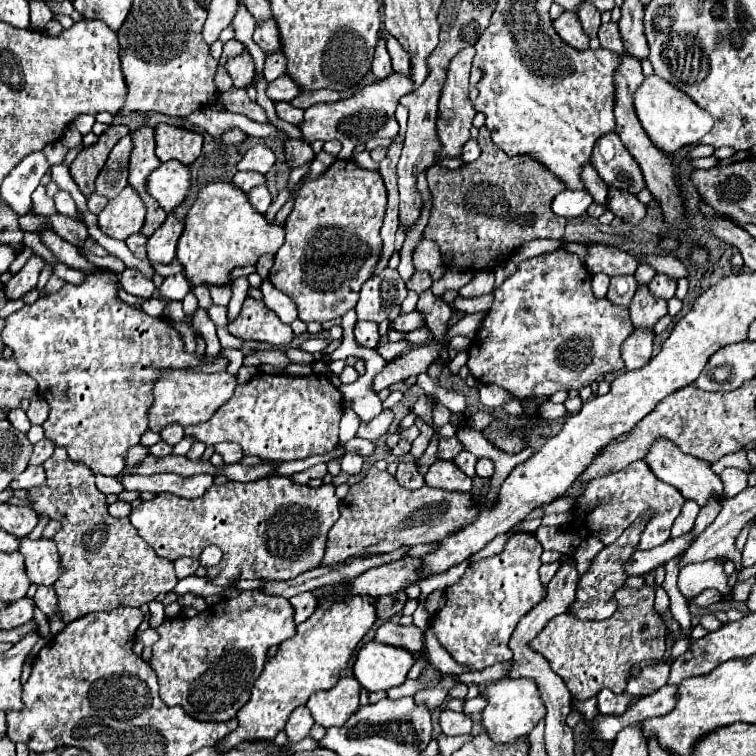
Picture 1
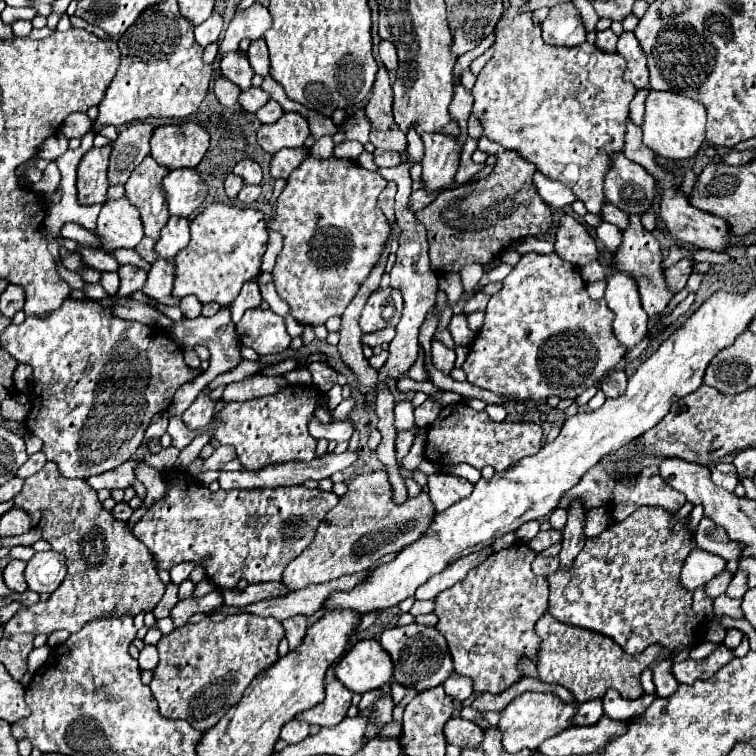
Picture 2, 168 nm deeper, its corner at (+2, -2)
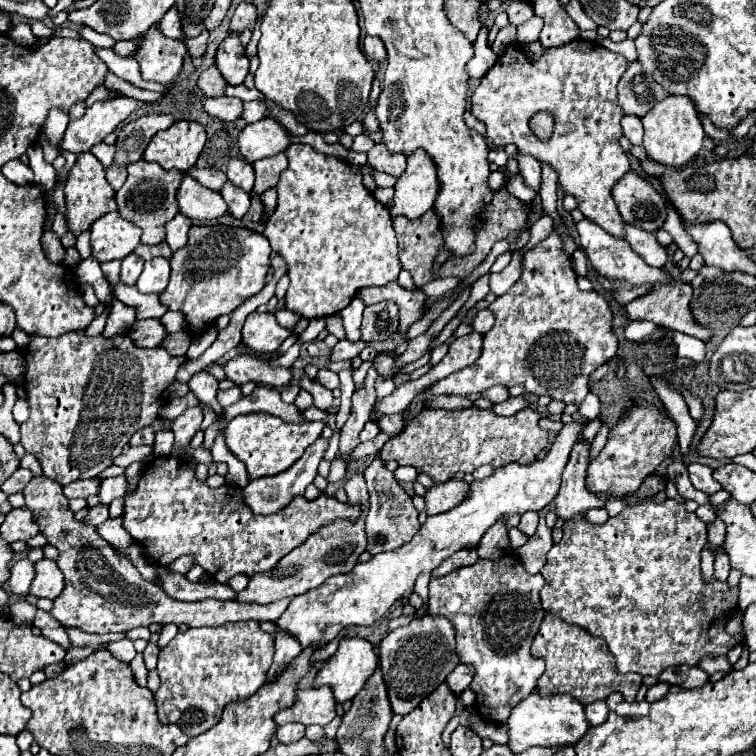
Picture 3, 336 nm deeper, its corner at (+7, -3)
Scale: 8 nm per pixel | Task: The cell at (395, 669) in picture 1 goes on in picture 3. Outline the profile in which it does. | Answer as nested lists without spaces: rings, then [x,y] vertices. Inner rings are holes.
[[[342,637],[338,651],[320,667],[314,687],[328,685],[338,703],[352,699],[364,681],[376,671],[378,657],[374,645],[360,637]]]

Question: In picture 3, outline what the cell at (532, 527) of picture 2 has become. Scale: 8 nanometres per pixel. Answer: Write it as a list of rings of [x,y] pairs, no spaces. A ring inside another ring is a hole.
[[[534,511],[524,513],[522,519],[520,519],[518,529],[520,529],[526,537],[532,537],[532,535],[536,533],[536,527],[538,527],[538,513],[534,513]]]

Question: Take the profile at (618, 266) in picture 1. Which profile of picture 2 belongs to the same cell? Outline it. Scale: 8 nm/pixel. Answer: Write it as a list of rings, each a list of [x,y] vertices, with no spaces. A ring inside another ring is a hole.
[[[571,216],[561,218],[561,224],[557,230],[557,240],[555,240],[555,252],[563,260],[567,260],[579,268],[601,258],[601,252],[597,250],[597,244],[589,236],[587,228]]]

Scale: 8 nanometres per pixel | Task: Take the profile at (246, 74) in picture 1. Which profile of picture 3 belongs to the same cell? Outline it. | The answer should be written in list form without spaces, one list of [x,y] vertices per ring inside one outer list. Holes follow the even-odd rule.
[[[232,33],[220,43],[216,53],[216,67],[230,85],[242,85],[244,77],[248,75],[248,57],[238,35]]]

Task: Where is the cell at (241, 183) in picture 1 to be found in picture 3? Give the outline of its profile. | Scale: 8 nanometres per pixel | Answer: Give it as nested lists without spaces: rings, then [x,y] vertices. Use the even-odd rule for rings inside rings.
[[[194,165],[192,169],[186,171],[186,175],[190,175],[190,177],[196,179],[198,183],[202,183],[204,187],[214,189],[214,191],[220,191],[222,185],[224,185],[224,181],[226,181],[226,175],[224,175],[220,169],[216,169],[216,167],[204,167],[204,169],[198,169],[198,167]]]

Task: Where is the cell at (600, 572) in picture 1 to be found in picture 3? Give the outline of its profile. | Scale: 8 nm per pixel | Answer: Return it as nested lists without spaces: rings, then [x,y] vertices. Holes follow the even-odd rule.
[[[668,499],[662,505],[656,505],[652,501],[644,501],[644,505],[626,507],[618,517],[610,517],[604,525],[592,525],[592,523],[588,523],[588,519],[584,515],[574,517],[574,519],[564,523],[564,537],[562,537],[562,541],[556,543],[548,551],[546,565],[540,569],[540,575],[546,581],[542,591],[540,591],[542,609],[562,617],[566,623],[580,625],[588,633],[606,639],[606,643],[610,647],[610,653],[616,657],[616,667],[618,667],[620,673],[630,673],[632,671],[632,673],[640,673],[640,675],[654,675],[654,677],[658,677],[668,667],[680,667],[680,665],[698,667],[700,661],[706,655],[710,655],[710,657],[726,655],[734,645],[742,643],[742,635],[726,633],[726,623],[734,617],[734,613],[738,613],[738,587],[730,587],[728,583],[718,581],[718,579],[712,579],[710,583],[706,583],[702,579],[702,573],[700,573],[700,551],[702,551],[706,539],[708,539],[706,523],[700,521],[694,513],[688,513],[684,509],[684,505],[674,501],[674,499]]]

